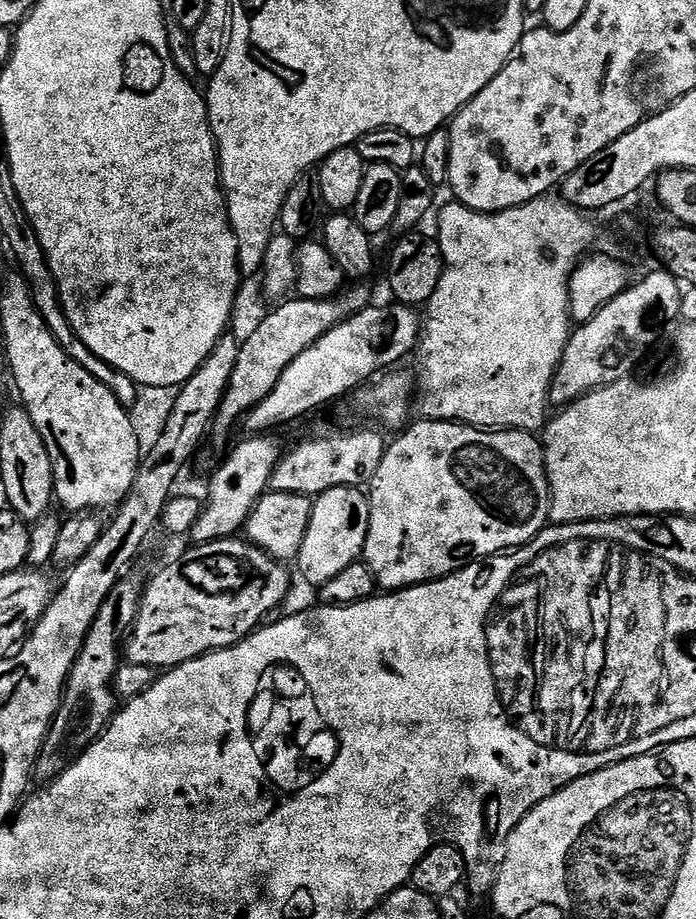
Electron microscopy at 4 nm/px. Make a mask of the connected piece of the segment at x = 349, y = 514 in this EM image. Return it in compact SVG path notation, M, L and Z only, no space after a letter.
M359 487L331 488L312 500L312 513L306 530L306 538L302 538L300 552L294 561L295 567L300 567L300 576L306 583L319 586L330 582L330 578L335 578L341 570L346 570L346 566L357 563L363 557L370 522L370 506L367 495L360 491Z

